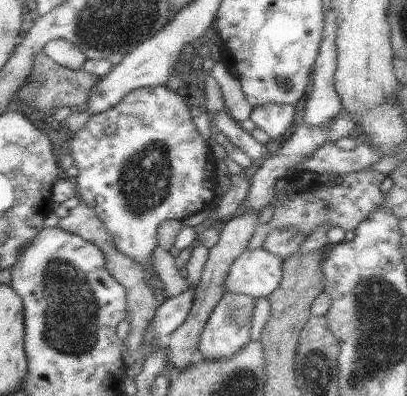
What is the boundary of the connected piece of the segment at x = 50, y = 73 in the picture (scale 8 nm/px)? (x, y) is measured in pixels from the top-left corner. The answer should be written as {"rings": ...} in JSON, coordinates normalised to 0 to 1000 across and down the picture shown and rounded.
{"rings":[[[106,126],[79,152],[79,172],[74,192],[59,202],[54,222],[44,225],[39,240],[39,270],[57,278],[64,288],[71,283],[111,283],[143,278],[147,273],[170,270],[197,283],[216,278],[216,237],[226,232],[226,222],[243,205],[241,192],[231,192],[211,177],[177,177],[157,167],[147,167],[118,146]]]}

